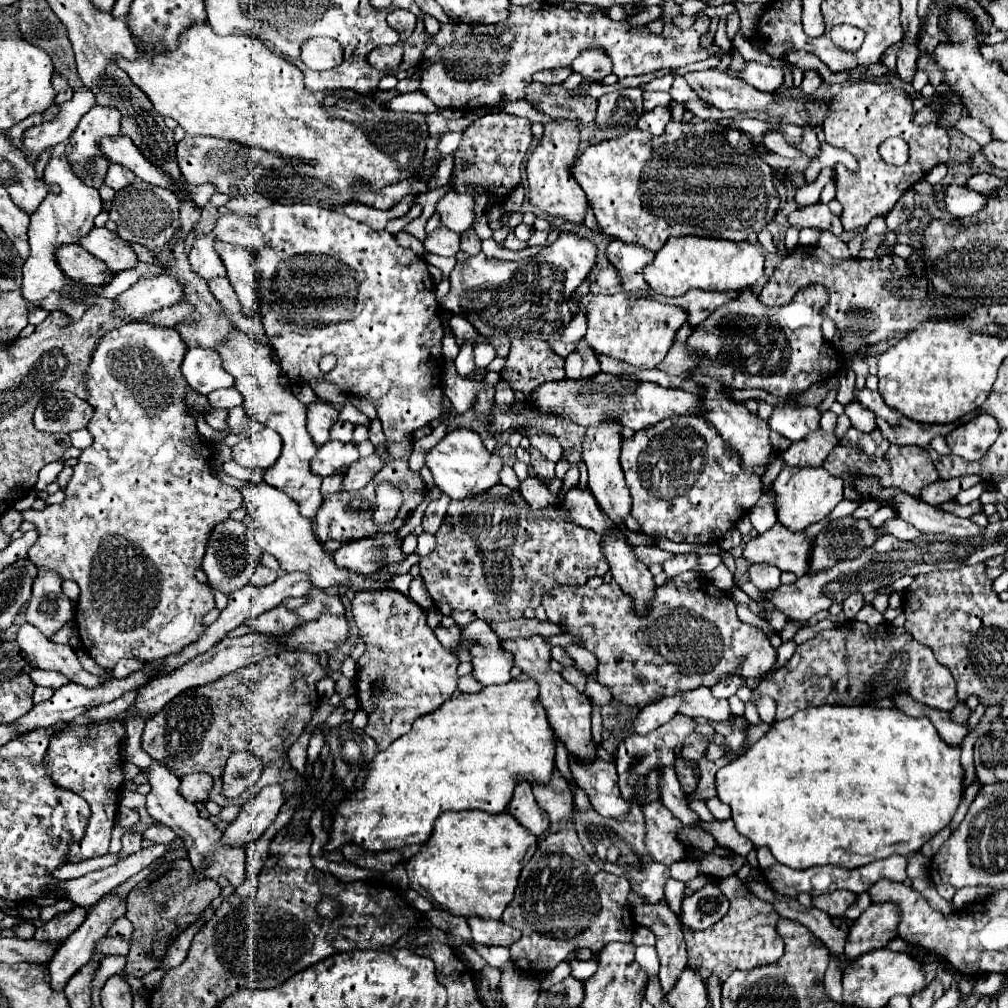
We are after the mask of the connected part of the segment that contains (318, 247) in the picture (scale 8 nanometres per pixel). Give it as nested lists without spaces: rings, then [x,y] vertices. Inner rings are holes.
[[[271,203],[265,209],[257,211],[255,215],[245,215],[245,213],[237,213],[231,211],[227,215],[221,215],[219,221],[213,227],[213,235],[219,241],[225,243],[235,243],[235,245],[243,245],[247,249],[255,249],[257,251],[257,261],[255,261],[255,269],[259,275],[259,297],[261,297],[261,319],[265,325],[265,333],[273,345],[273,349],[277,351],[279,359],[281,359],[281,369],[283,375],[289,377],[293,383],[309,383],[313,385],[315,381],[327,379],[331,383],[335,383],[337,387],[343,389],[343,393],[347,395],[361,395],[367,397],[369,401],[373,401],[377,405],[377,417],[383,423],[383,431],[387,435],[389,441],[407,441],[407,435],[419,427],[425,427],[429,423],[433,423],[435,419],[441,417],[441,395],[443,395],[443,385],[441,385],[441,373],[443,373],[443,359],[441,359],[441,339],[443,339],[443,325],[441,325],[441,315],[439,315],[439,303],[435,299],[435,283],[429,277],[427,265],[425,261],[415,255],[411,249],[403,249],[395,243],[395,237],[389,235],[387,231],[373,231],[371,227],[367,227],[365,223],[353,221],[349,219],[345,213],[341,211],[333,211],[333,209],[319,209],[315,205],[277,205]],[[327,353],[333,353],[337,357],[337,365],[329,371],[329,373],[321,373],[319,371],[319,359]]]

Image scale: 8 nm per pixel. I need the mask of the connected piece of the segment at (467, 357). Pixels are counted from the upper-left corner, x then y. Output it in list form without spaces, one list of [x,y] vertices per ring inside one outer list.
[[[463,343],[461,345],[461,369],[459,375],[461,377],[469,377],[475,373],[475,363],[473,363],[473,345],[471,343]]]

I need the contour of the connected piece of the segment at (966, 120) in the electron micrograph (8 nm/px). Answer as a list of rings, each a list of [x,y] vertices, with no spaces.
[[[963,117],[963,119],[959,119],[959,121],[953,125],[953,129],[959,131],[959,133],[963,133],[963,135],[967,135],[967,137],[971,137],[971,139],[975,139],[979,145],[987,145],[989,141],[993,141],[989,127],[983,125],[979,119],[973,119],[973,117]]]

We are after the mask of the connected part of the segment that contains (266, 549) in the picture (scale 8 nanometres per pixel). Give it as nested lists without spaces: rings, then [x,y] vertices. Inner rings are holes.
[[[265,481],[261,483],[249,483],[241,489],[243,497],[245,497],[245,507],[247,507],[247,517],[243,519],[245,527],[247,527],[247,533],[249,537],[259,545],[259,549],[263,553],[269,553],[273,555],[281,569],[287,571],[287,573],[295,573],[295,571],[301,571],[305,575],[309,575],[311,583],[317,585],[317,587],[331,587],[331,585],[341,585],[341,583],[347,583],[347,581],[353,581],[353,589],[379,589],[379,587],[391,587],[391,589],[397,589],[401,593],[407,595],[409,591],[409,583],[413,579],[411,573],[403,573],[403,575],[397,575],[395,579],[387,581],[387,583],[371,583],[371,581],[363,581],[363,579],[357,579],[357,577],[351,577],[347,573],[347,569],[339,569],[333,559],[323,551],[321,543],[317,541],[317,535],[313,533],[313,523],[305,517],[299,515],[299,509],[297,509],[297,503],[291,499],[291,497],[285,497],[285,493],[281,493],[279,489],[273,489],[271,485],[265,485]]]

